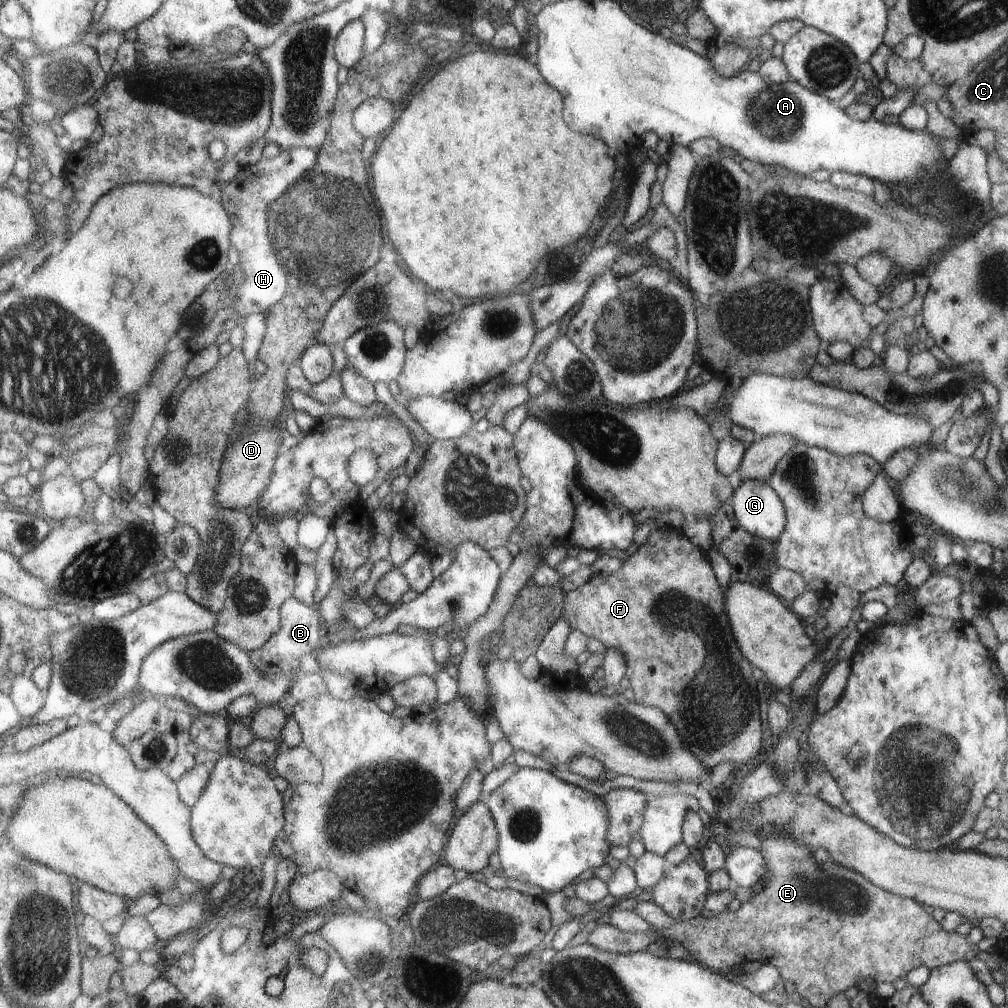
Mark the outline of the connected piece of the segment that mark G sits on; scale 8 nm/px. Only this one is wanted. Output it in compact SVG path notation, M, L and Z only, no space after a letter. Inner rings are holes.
M743 480L730 498L733 516L745 532L771 543L785 526L785 510L781 500L766 482Z

